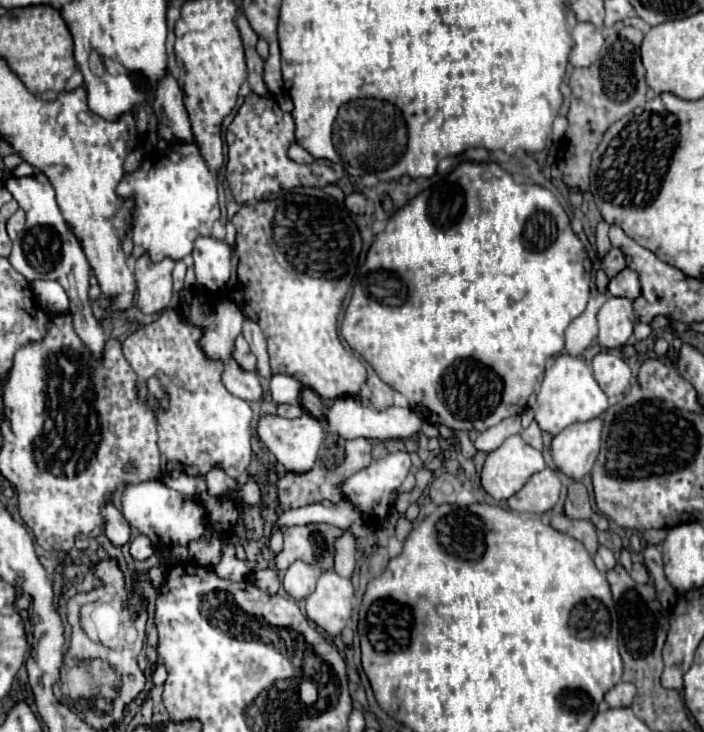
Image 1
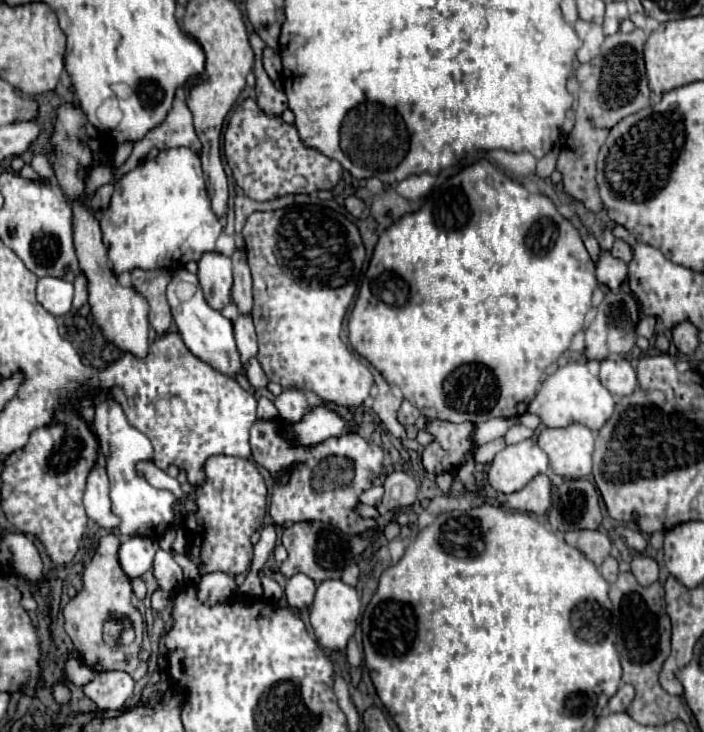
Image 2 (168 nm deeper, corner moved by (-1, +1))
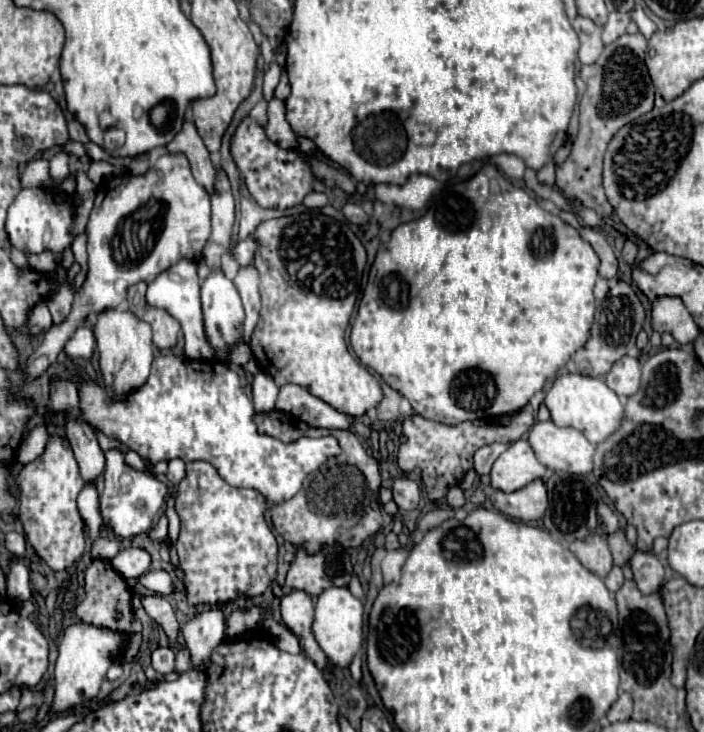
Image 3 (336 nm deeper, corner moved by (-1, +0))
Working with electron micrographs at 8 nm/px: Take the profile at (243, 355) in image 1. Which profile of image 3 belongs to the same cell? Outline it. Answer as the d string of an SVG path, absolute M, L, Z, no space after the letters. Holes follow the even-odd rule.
M253 265L239 269L239 273L235 277L235 287L241 295L243 309L245 309L245 321L243 321L243 333L241 333L245 345L251 343L251 335L253 335L253 329L257 325L257 317L259 317L259 309L261 309L257 283L259 283L259 279L257 279L257 271Z

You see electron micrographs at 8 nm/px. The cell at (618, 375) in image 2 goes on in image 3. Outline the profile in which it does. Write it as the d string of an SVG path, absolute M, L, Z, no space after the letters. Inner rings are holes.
M625 355L619 359L611 371L603 377L607 387L613 389L621 399L631 397L639 391L639 381L641 381L641 365L635 357Z

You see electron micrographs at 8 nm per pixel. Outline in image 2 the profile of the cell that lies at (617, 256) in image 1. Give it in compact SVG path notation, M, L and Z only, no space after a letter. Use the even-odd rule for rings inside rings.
M617 240L613 244L613 248L611 248L611 254L615 258L621 258L623 262L629 262L631 260L631 248L629 248L629 244L625 240Z

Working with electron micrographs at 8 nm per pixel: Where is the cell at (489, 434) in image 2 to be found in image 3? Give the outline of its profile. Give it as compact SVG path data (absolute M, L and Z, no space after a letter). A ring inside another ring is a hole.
M565 373L565 375L559 375L553 381L551 389L547 391L543 403L551 411L551 421L557 427L575 427L591 443L605 441L621 425L623 403L605 385L605 381L599 379L599 377L587 377L587 375L581 375L581 373Z

